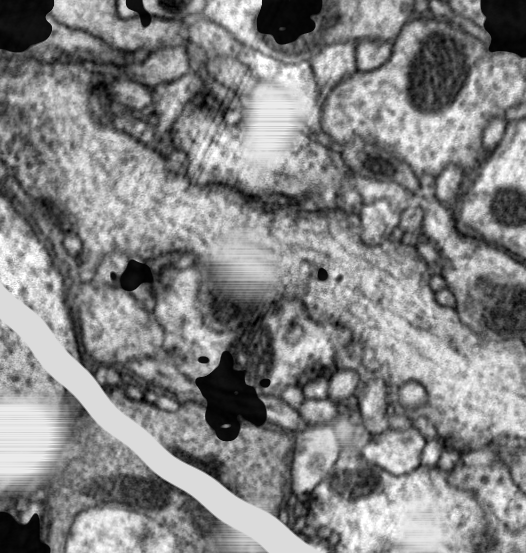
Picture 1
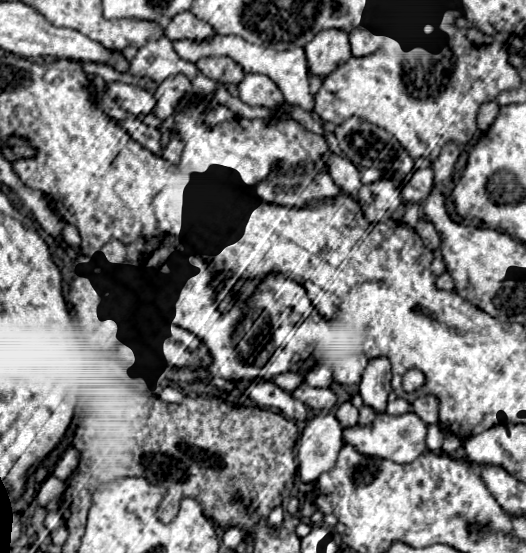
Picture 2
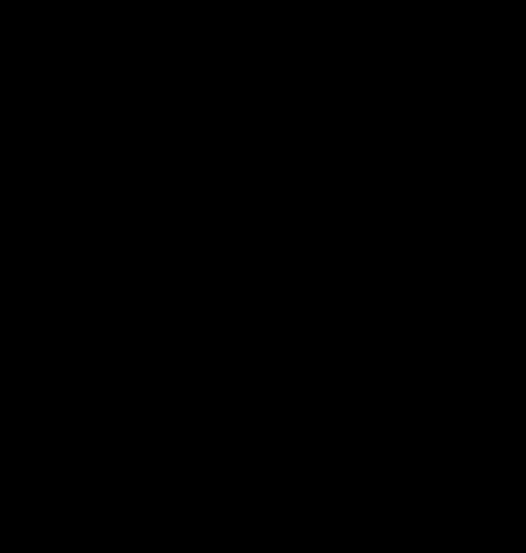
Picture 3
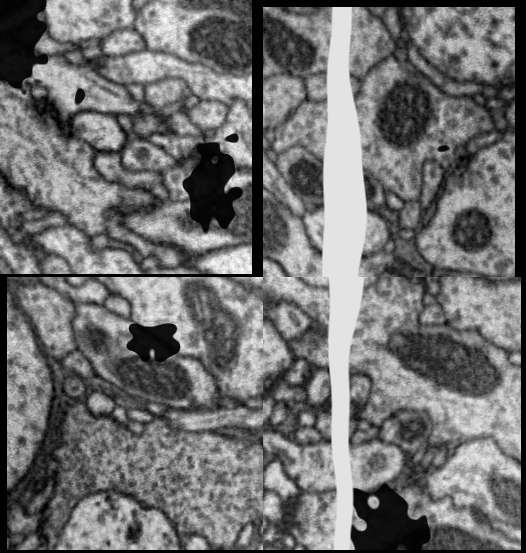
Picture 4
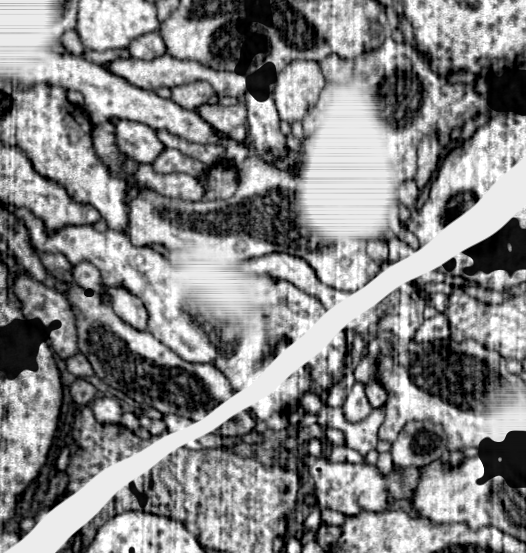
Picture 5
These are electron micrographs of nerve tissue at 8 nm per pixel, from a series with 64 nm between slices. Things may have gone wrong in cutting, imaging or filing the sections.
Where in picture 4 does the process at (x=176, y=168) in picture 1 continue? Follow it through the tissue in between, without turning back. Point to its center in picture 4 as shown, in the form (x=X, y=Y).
(x=138, y=156)

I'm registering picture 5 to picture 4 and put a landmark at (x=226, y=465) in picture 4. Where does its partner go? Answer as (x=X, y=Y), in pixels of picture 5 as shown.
(x=249, y=485)

